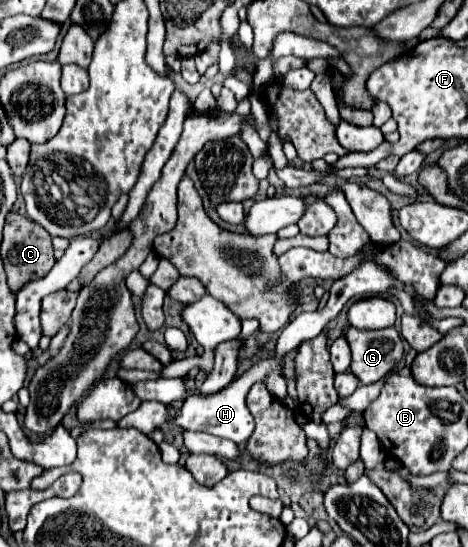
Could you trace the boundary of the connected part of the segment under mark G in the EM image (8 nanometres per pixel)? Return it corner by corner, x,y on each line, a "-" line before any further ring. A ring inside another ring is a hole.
350,328
346,340
352,348
350,372
362,384
374,384
384,378
404,356
404,344
398,330
358,330

